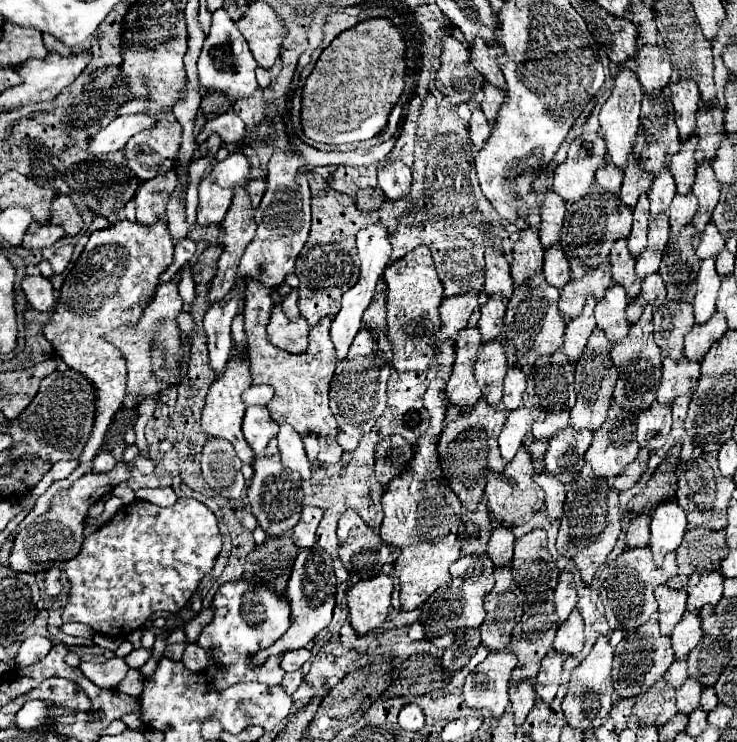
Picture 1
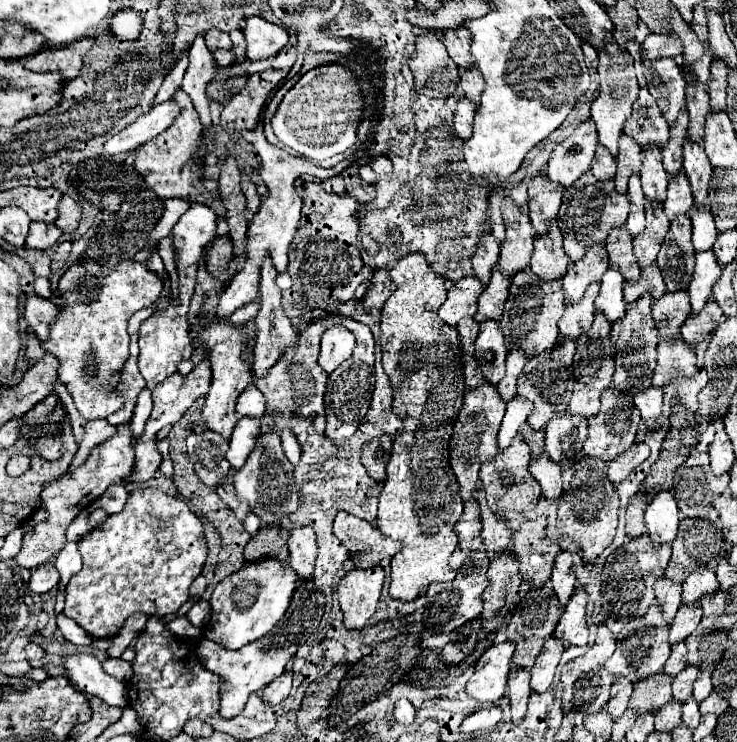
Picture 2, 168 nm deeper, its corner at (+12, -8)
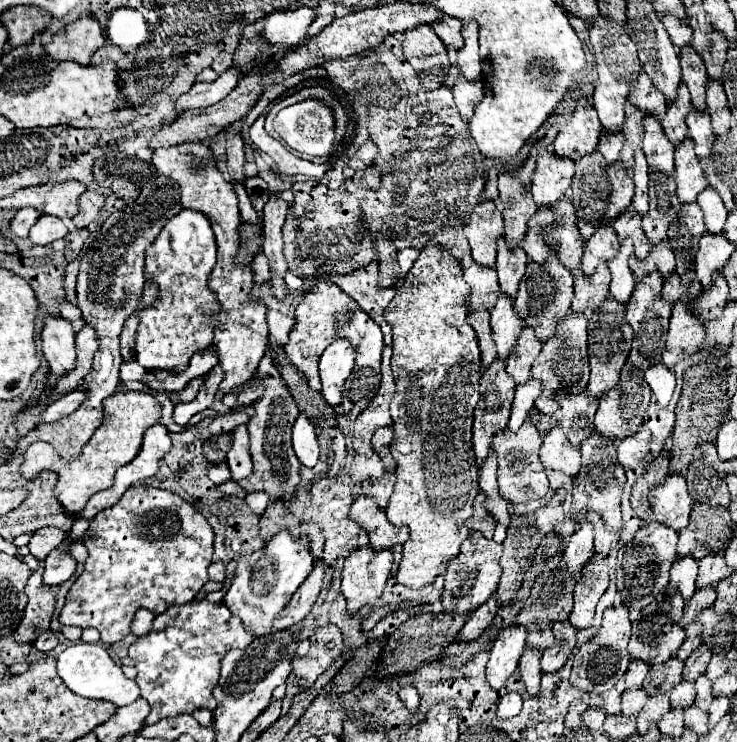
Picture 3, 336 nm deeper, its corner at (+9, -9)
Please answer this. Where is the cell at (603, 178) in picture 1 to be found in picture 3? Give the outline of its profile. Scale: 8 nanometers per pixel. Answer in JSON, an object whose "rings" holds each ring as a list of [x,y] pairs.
{"rings":[[[603,130],[601,138],[599,138],[599,152],[603,154],[607,166],[613,166],[615,162],[619,162],[619,152],[623,148],[623,134],[607,134]]]}

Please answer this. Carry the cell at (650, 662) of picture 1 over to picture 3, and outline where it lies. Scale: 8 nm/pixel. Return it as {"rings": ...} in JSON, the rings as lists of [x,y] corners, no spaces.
{"rings":[[[665,586],[663,594],[659,594],[659,598],[655,598],[655,602],[651,602],[635,620],[633,620],[633,628],[631,628],[631,640],[627,646],[627,652],[631,654],[631,658],[643,660],[647,666],[655,666],[655,664],[663,664],[669,658],[675,656],[675,652],[679,650],[679,646],[685,640],[685,632],[679,626],[679,618],[683,612],[683,598],[679,598],[679,592],[673,586]]]}

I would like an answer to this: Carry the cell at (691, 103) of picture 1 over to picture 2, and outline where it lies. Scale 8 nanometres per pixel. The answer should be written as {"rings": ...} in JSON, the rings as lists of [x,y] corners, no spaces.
{"rings":[[[662,57],[652,65],[644,65],[644,75],[648,91],[656,99],[666,121],[674,123],[686,103],[686,79],[682,75],[682,69],[676,65],[672,57]]]}

